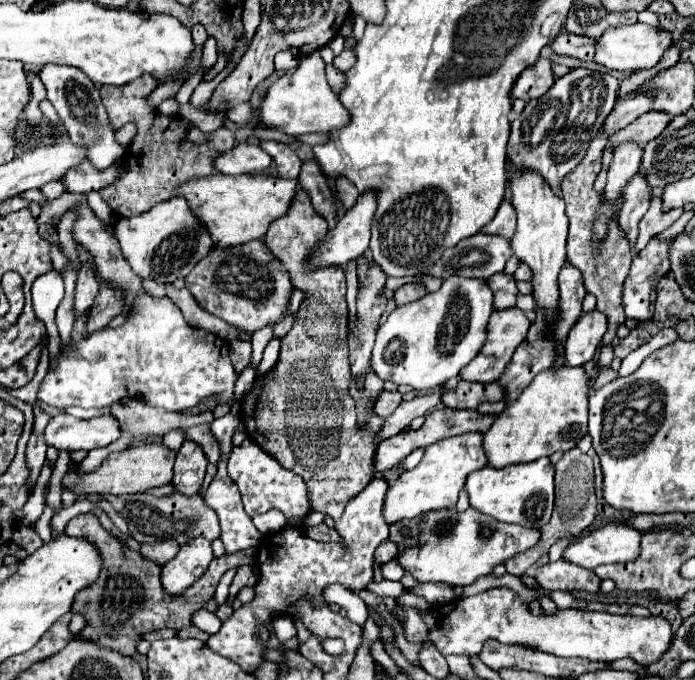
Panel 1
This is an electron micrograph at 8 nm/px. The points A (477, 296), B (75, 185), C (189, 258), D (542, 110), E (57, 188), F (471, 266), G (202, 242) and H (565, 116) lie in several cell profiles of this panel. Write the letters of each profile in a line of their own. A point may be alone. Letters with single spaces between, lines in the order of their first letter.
A
B
C G
D H
E
F

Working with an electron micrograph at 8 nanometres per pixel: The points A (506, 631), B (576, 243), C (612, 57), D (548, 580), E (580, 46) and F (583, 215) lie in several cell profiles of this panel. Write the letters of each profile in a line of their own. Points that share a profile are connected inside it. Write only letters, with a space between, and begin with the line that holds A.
A
B F
C
D
E

